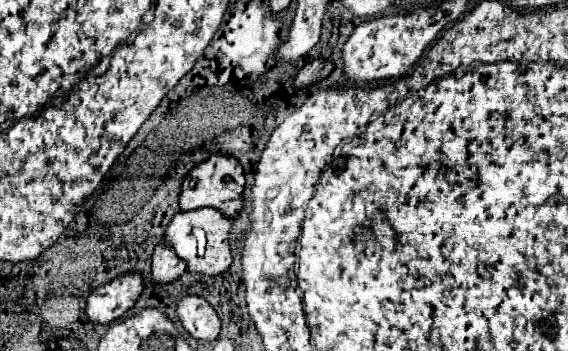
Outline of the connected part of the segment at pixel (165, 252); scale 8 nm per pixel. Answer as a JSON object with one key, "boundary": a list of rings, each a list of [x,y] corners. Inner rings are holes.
{"boundary":[[[164,241],[156,245],[152,257],[152,277],[156,283],[172,283],[186,271],[186,261],[176,255],[176,251]]]}

